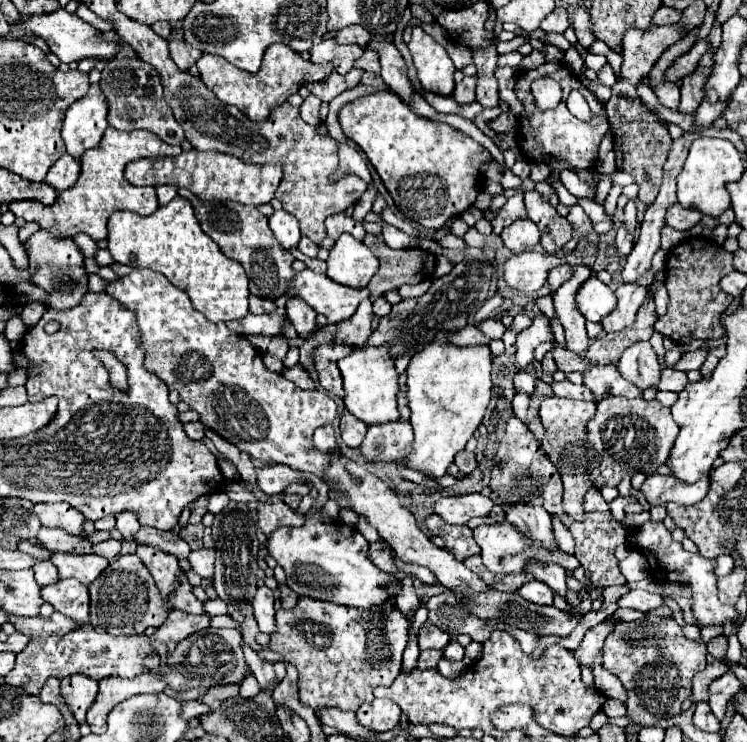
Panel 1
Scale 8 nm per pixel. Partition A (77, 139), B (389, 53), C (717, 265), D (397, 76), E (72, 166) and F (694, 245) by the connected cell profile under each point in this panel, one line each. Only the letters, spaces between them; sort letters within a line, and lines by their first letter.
A
B D
C F
E

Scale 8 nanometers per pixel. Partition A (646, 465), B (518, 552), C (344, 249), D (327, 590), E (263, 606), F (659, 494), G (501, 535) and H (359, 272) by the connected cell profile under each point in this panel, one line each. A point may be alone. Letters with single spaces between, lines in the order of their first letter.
A
B G
C H
D
E
F

